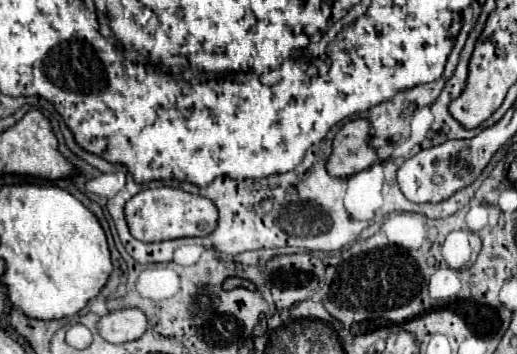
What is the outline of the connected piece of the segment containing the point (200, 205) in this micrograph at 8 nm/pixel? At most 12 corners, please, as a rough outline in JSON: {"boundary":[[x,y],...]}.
{"boundary":[[180,188],[142,190],[126,204],[134,238],[208,236],[218,208]]}

